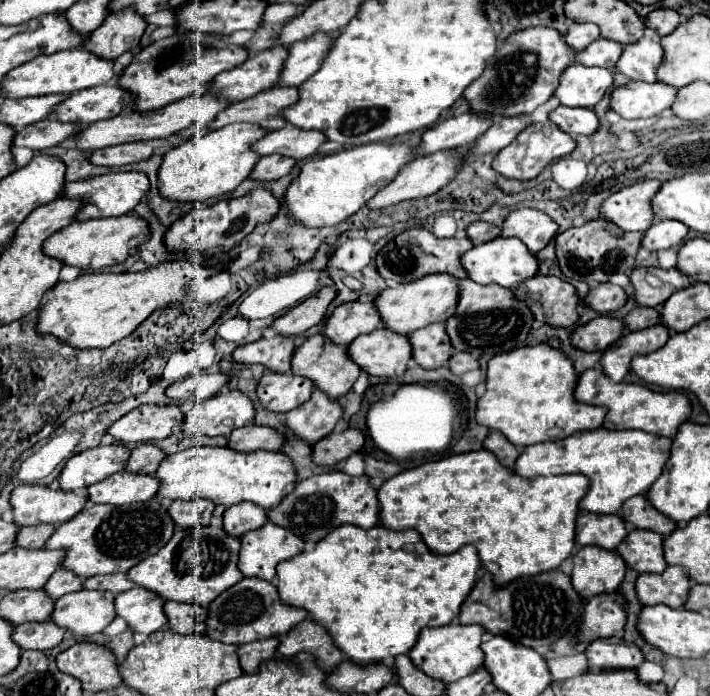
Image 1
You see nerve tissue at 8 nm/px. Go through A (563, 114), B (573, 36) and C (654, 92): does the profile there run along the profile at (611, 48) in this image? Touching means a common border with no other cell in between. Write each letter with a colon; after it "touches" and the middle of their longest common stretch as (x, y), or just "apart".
A: apart
B: touches (588, 45)
C: apart

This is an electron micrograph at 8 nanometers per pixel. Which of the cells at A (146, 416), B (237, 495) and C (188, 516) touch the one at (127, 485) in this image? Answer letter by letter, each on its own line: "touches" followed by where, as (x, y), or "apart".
A: apart
B: touches (158, 484)
C: apart

